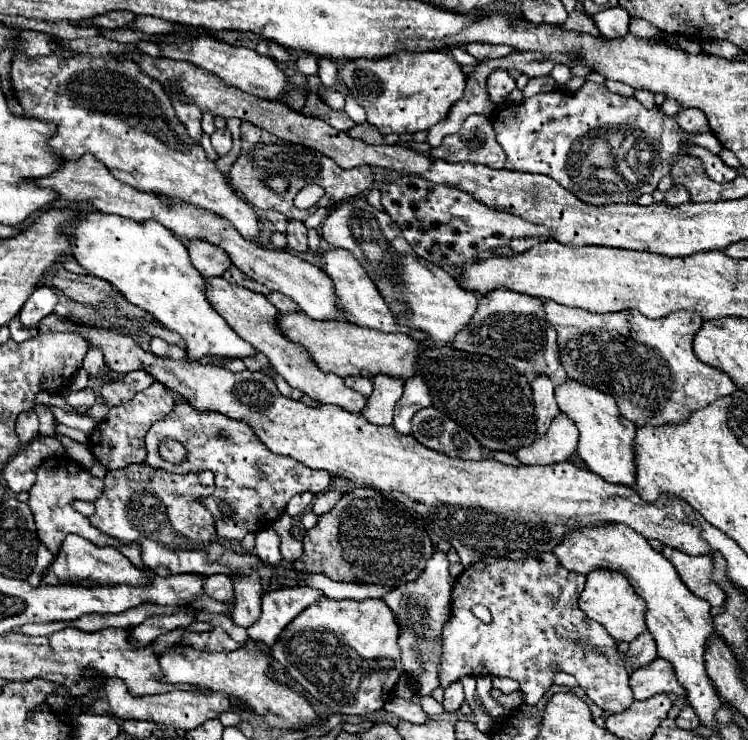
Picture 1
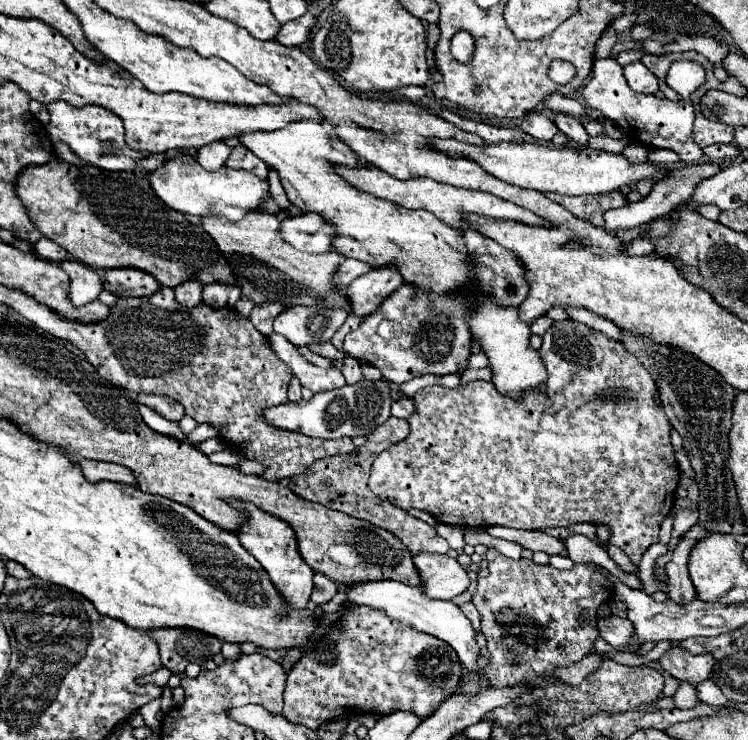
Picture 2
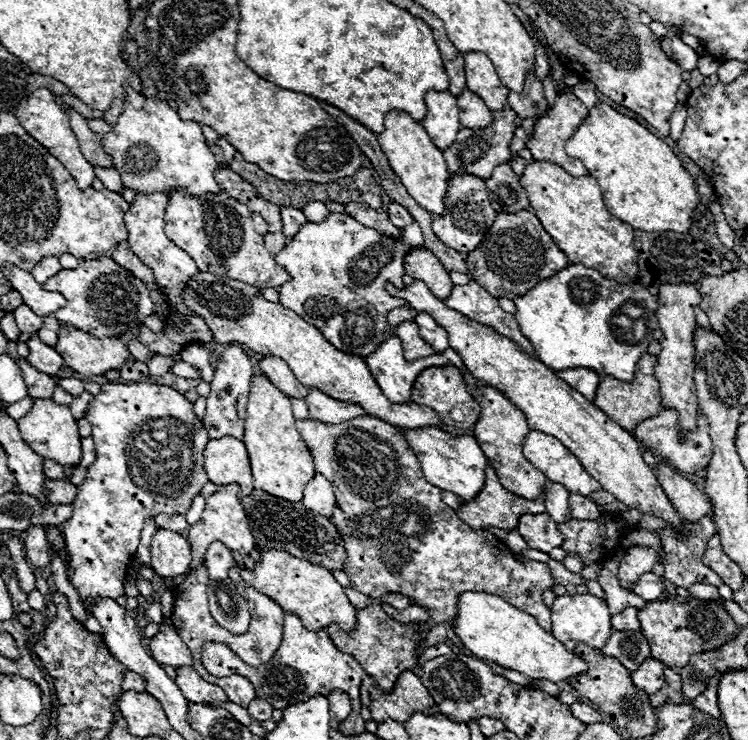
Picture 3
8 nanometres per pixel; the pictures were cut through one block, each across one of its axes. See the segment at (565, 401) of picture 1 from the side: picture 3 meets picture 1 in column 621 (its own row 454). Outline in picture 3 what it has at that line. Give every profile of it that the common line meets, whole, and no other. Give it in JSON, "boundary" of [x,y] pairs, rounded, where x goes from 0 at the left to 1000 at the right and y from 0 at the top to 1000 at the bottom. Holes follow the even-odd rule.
{"boundary":[[[556,578],[556,581],[535,581],[540,595],[545,595],[545,603],[551,611],[556,611],[561,622],[561,635],[570,643],[572,654],[580,654],[591,662],[599,662],[620,676],[631,676],[647,657],[647,632],[652,630],[652,622],[639,603],[639,597],[626,589],[607,589],[588,578]]]}

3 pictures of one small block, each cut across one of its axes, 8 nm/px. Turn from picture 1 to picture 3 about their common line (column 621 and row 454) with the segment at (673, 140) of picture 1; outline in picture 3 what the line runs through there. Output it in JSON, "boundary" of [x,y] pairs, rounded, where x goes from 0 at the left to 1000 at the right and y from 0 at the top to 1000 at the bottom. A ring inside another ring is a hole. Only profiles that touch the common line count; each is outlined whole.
{"boundary":[[[147,516],[147,519],[136,519],[134,530],[128,535],[123,535],[123,541],[120,541],[120,546],[115,551],[115,568],[123,573],[123,592],[126,592],[126,600],[128,600],[128,619],[126,619],[126,627],[118,632],[115,649],[104,657],[107,659],[104,673],[102,673],[102,678],[96,678],[99,692],[96,692],[94,703],[88,703],[83,708],[83,719],[86,719],[88,746],[94,751],[94,759],[91,759],[91,768],[88,768],[91,786],[102,795],[102,800],[104,800],[104,805],[107,805],[107,811],[110,811],[115,827],[118,827],[118,832],[123,832],[120,824],[118,824],[118,816],[123,816],[123,814],[128,814],[134,808],[155,811],[155,808],[166,805],[166,784],[171,781],[171,770],[176,768],[171,762],[174,762],[174,757],[182,749],[182,741],[184,741],[184,732],[187,732],[187,719],[190,719],[195,703],[201,703],[209,695],[249,695],[254,681],[257,681],[257,676],[259,676],[259,670],[278,651],[278,643],[273,638],[273,616],[270,616],[270,611],[273,611],[273,605],[275,605],[281,592],[278,592],[270,570],[259,559],[257,543],[246,532],[233,527],[230,522],[219,522],[219,519],[198,519],[198,516],[182,516],[182,519],[163,519],[163,516],[150,519]]]}

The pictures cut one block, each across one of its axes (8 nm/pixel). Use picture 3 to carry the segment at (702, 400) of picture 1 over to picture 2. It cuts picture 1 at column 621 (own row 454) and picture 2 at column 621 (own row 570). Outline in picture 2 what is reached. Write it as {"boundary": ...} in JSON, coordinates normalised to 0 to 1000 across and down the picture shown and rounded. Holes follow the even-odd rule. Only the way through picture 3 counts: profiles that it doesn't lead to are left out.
{"boundary":[[[754,432],[754,435],[741,435],[730,451],[725,454],[725,470],[722,470],[722,484],[730,492],[733,500],[733,516],[714,530],[703,530],[698,543],[682,541],[671,535],[658,516],[628,516],[623,522],[612,524],[591,524],[591,522],[570,522],[553,532],[553,546],[556,554],[545,565],[548,573],[548,586],[529,603],[521,603],[513,608],[497,627],[497,641],[495,641],[495,662],[511,673],[527,673],[527,681],[532,686],[548,689],[548,686],[561,686],[575,692],[586,705],[591,708],[604,708],[615,714],[652,714],[652,711],[679,711],[679,714],[693,714],[693,716],[714,716],[714,714],[733,714],[733,711],[749,711],[749,714],[762,714],[775,705],[789,705],[789,708],[807,708],[816,714],[816,735],[826,738],[829,743],[837,746],[837,751],[853,765],[858,749],[880,732],[880,719],[882,719],[882,705],[896,695],[901,684],[901,665],[909,651],[909,635],[906,624],[901,619],[901,605],[896,600],[896,570],[888,562],[888,554],[874,546],[874,532],[877,532],[877,519],[872,508],[866,508],[866,500],[845,481],[829,462],[821,462],[810,457],[807,451],[767,435],[767,432]]]}

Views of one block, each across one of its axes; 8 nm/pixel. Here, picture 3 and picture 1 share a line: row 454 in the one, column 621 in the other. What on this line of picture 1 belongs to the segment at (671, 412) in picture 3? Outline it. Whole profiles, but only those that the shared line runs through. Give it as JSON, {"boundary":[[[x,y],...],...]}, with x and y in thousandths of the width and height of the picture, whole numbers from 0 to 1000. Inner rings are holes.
{"boundary":[[[738,746],[706,757],[644,754],[623,768],[607,786],[604,830],[591,851],[591,886],[586,903],[588,927],[599,930],[604,922],[612,922],[620,914],[679,914],[695,924],[701,951],[714,954],[738,927],[741,911],[757,908],[770,916],[773,927],[807,962],[834,962],[848,946],[840,922],[842,911],[824,876],[824,865],[799,841],[786,838],[786,832],[773,822],[773,805],[781,797],[781,789],[783,778],[759,773]],[[634,816],[644,816],[655,824],[655,843],[644,843],[631,830]]]}

